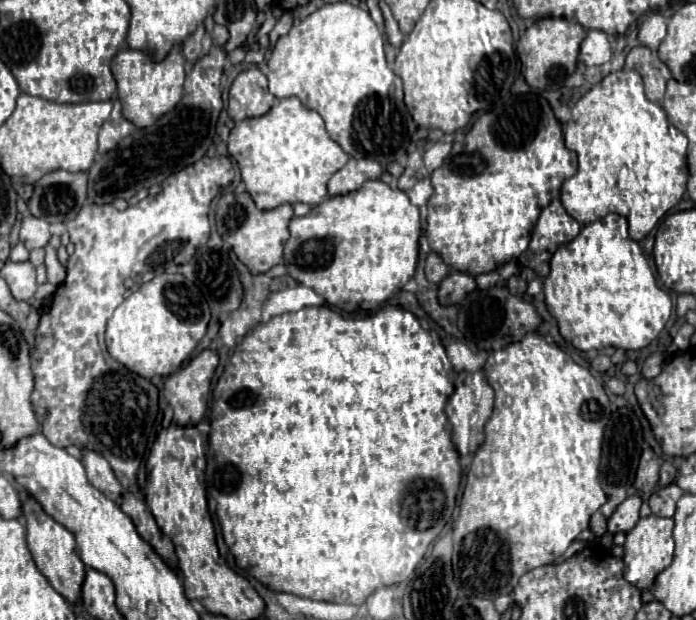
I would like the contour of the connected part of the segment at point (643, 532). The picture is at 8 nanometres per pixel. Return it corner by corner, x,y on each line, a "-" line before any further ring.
645,517
641,519
629,533
627,533
627,541
623,545
625,555
625,579
635,585
639,591
645,591
653,585
655,577
671,565
673,561
673,519
663,519
663,517

